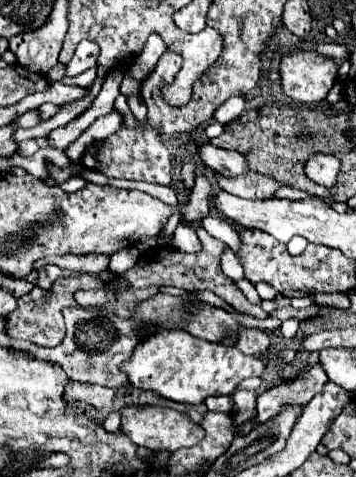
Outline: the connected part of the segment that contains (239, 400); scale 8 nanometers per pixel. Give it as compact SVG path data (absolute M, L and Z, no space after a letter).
M238 390L232 400L234 400L234 418L236 418L236 426L244 424L248 418L254 416L254 408L256 408L256 400L260 396L260 392L256 390Z

